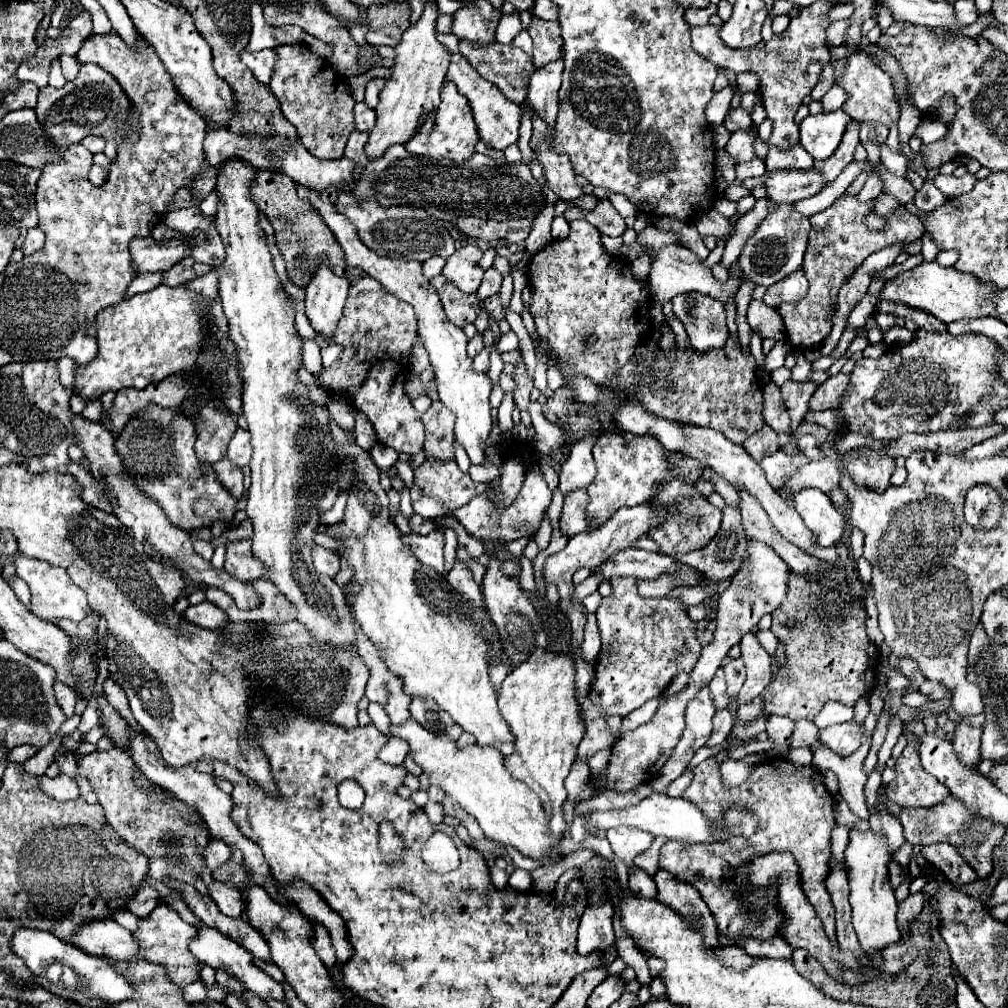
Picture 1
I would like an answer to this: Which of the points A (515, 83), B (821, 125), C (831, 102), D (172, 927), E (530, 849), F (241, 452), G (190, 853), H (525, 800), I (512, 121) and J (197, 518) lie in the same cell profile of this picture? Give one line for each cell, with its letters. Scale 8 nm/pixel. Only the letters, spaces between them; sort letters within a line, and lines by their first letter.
A
B
C
D
E H
F
G
I
J

